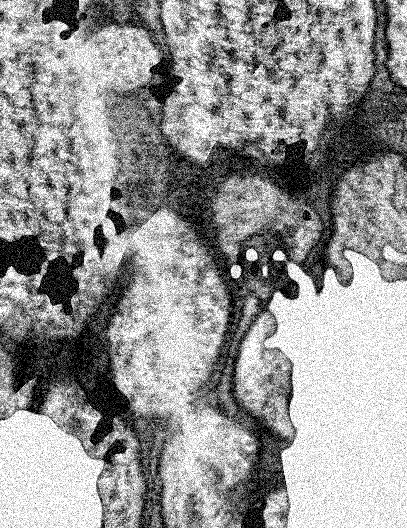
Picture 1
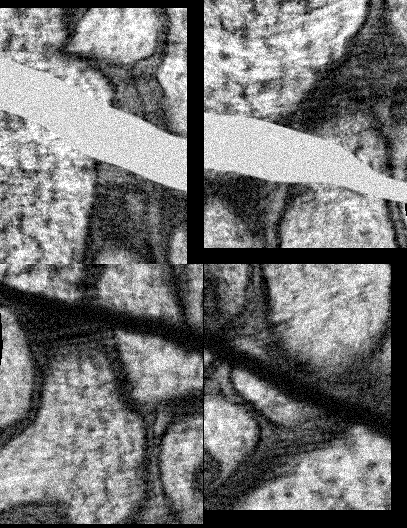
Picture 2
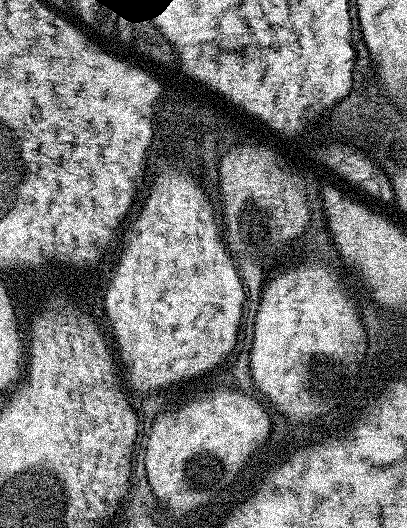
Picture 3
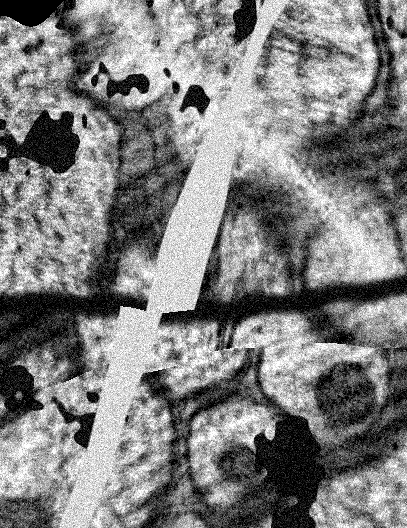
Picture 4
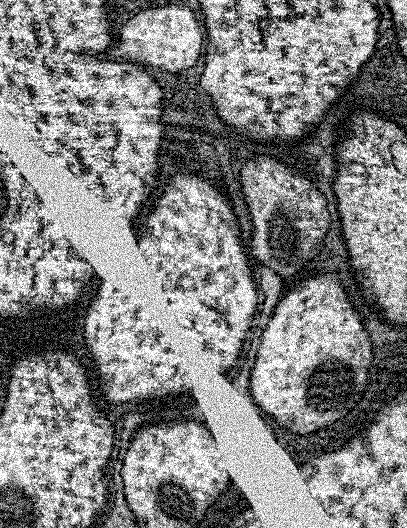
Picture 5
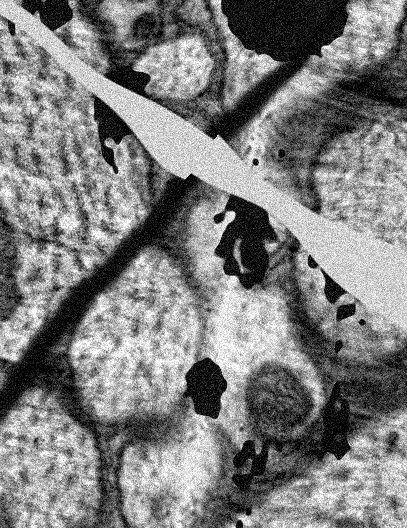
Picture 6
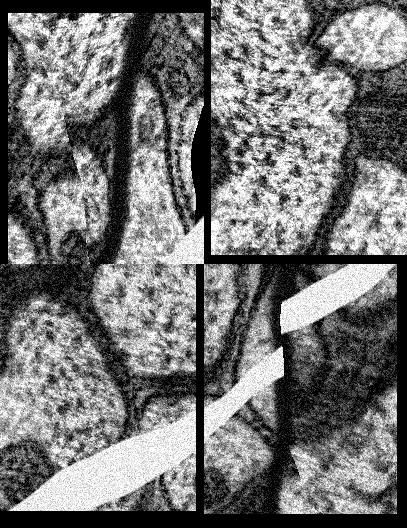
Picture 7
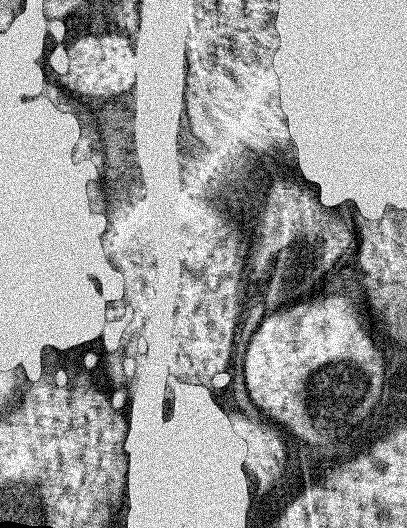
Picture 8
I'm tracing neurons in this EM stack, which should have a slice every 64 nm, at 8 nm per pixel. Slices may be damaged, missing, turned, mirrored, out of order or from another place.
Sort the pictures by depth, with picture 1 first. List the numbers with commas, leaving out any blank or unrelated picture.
1, 8, 6, 4, 2, 5, 3, 7

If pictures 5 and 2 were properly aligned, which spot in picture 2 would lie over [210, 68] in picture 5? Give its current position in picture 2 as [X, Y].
[170, 60]

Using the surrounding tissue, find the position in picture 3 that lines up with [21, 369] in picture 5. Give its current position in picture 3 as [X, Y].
[44, 330]

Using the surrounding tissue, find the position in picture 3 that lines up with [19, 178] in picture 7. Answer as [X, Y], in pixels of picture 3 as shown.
[205, 137]

